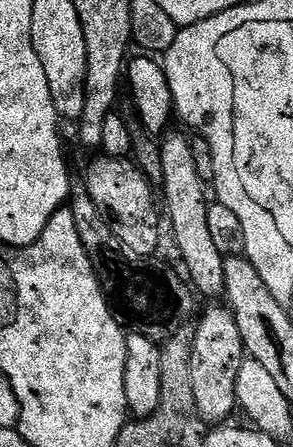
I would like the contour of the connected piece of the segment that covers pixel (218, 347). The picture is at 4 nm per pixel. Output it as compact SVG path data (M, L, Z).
M229 307L210 308L202 317L199 315L198 329L192 339L192 390L196 393L195 413L209 426L222 426L233 412L239 411L236 392L237 375L246 356L236 318Z

